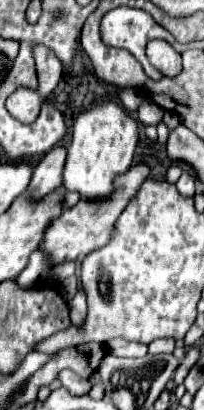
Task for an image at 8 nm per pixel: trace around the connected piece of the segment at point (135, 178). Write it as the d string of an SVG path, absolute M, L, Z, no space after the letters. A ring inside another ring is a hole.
M146 162L134 164L130 168L130 172L126 172L126 176L118 176L118 180L114 180L114 184L118 184L118 192L114 192L114 196L110 196L110 200L106 200L106 204L90 204L88 200L80 200L76 206L66 208L62 212L62 216L56 218L48 226L40 250L48 252L50 260L54 264L60 264L64 260L84 258L86 254L106 246L110 242L110 236L114 234L114 224L116 224L118 216L122 214L126 204L138 194L138 188L150 178L150 174L152 174L152 168Z

